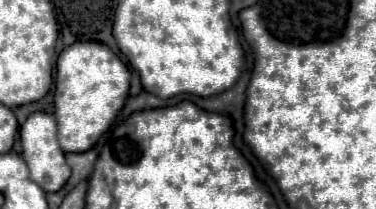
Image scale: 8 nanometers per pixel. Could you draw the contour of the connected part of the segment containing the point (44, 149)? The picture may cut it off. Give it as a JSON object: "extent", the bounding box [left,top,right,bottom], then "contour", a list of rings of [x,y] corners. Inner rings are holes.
{"extent":[21,111,71,193],"contour":[[[43,111],[31,113],[21,127],[21,145],[23,145],[23,159],[31,171],[31,179],[47,193],[57,193],[67,179],[71,177],[71,167],[65,161],[65,151],[59,147],[57,141],[57,123],[55,117]]]}

